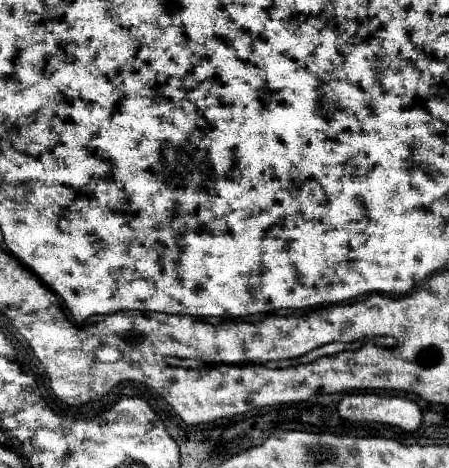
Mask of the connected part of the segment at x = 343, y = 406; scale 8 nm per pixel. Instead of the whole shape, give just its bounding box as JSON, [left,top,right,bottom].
[338,393,422,431]

